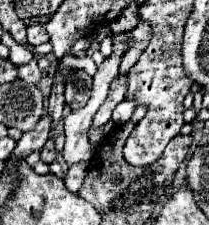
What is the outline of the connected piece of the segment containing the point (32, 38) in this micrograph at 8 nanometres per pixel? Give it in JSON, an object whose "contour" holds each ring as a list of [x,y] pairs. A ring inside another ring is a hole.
{"contour":[[[28,25],[28,43],[30,45],[40,45],[48,41],[48,33],[42,25]]]}

